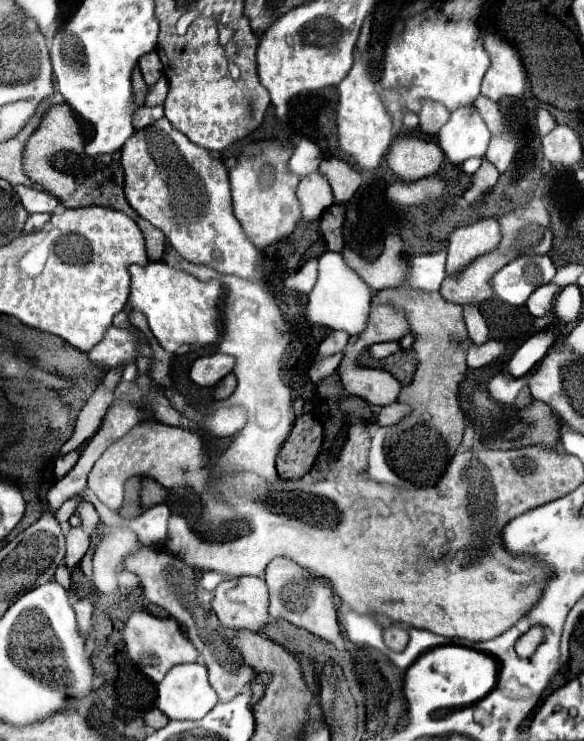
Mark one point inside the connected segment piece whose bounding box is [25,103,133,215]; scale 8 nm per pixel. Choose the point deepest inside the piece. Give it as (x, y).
(55, 158)

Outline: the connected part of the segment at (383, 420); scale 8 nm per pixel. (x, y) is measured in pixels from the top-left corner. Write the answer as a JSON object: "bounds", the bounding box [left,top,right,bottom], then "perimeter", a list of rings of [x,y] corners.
{"bounds":[377,403,411,425],"perimeter":[[[393,403],[389,407],[383,407],[377,413],[377,425],[397,425],[401,419],[411,415],[411,407],[405,403]]]}

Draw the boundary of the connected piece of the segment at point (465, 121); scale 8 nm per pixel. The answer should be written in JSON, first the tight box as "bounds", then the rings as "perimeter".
{"bounds":[437,105,489,165],"perimeter":[[[475,105],[457,107],[457,111],[451,113],[451,119],[439,131],[437,141],[447,159],[459,165],[469,157],[485,157],[489,129],[485,127],[485,121],[477,113]]]}

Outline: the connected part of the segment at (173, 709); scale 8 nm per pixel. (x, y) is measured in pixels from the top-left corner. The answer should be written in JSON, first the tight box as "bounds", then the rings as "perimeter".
{"bounds":[157,663,217,719],"perimeter":[[[203,663],[175,665],[159,683],[157,707],[169,719],[201,719],[205,713],[209,713],[215,707],[215,703],[217,703],[217,693],[207,681],[207,667]]]}

